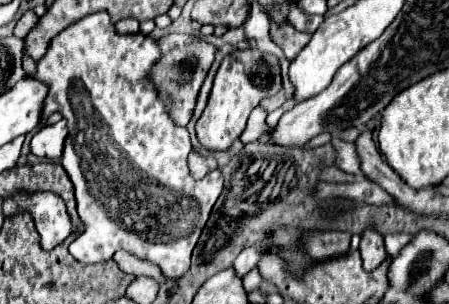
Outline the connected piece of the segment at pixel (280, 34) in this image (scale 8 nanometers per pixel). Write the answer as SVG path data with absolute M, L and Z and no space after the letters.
M272 22L270 26L270 36L272 40L284 50L284 56L288 60L294 60L294 56L308 44L310 36L308 34L302 34L298 32L296 28L290 28L290 24L282 24L282 26L276 26Z

